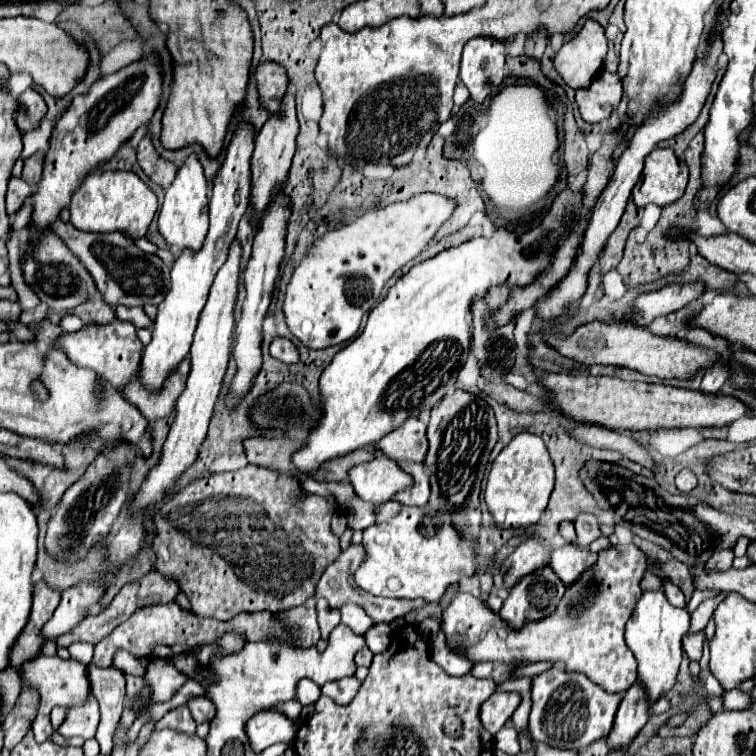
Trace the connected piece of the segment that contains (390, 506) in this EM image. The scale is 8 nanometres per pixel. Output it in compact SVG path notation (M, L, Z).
M389 500L385 504L379 506L376 511L376 522L381 523L382 521L388 521L392 517L395 517L402 506L401 503L394 500Z

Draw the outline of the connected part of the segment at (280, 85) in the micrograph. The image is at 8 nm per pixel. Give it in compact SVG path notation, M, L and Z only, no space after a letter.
M264 61L256 69L256 83L260 89L260 101L270 113L280 113L282 99L286 95L286 89L290 85L290 79L280 67L280 63Z

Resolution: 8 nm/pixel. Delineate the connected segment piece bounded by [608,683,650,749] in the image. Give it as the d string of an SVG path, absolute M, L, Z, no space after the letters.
M634 683L624 693L624 699L616 713L614 727L608 735L610 749L630 745L632 739L636 737L636 733L646 725L648 715L650 715L648 695L644 695L644 687L640 687L640 683Z

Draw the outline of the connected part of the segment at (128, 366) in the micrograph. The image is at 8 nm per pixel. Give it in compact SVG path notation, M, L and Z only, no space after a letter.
M114 319L108 325L100 325L100 327L88 327L84 331L66 335L60 339L64 353L68 355L68 359L78 365L78 367L88 367L92 371L96 371L98 377L106 379L108 383L112 383L116 389L122 389L128 381L132 381L136 377L136 369L142 357L142 343L136 337L136 329L132 323L124 323Z

